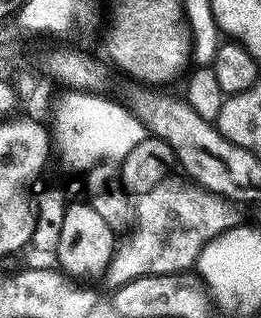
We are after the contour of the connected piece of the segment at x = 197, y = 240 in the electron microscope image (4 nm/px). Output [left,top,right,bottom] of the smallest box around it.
[106,177,237,288]

